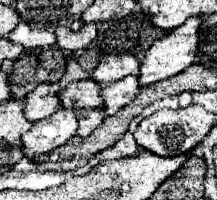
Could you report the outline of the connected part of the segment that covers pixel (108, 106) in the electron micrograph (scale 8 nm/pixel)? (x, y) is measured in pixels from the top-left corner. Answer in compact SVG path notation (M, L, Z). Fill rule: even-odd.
M129 75L125 79L119 79L115 83L105 85L103 91L101 91L103 113L105 115L115 115L121 107L129 105L135 99L137 93L139 93L139 83L137 83L135 75Z

